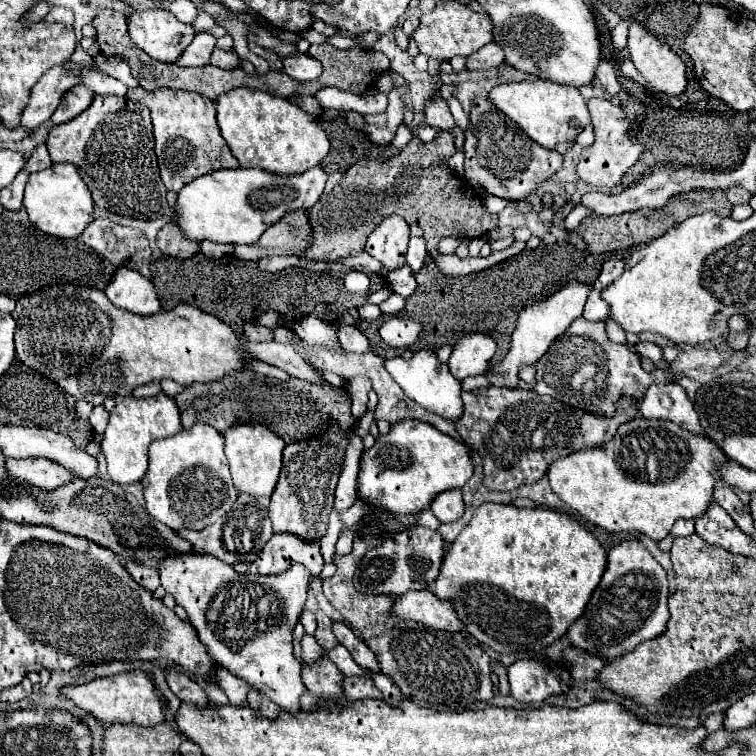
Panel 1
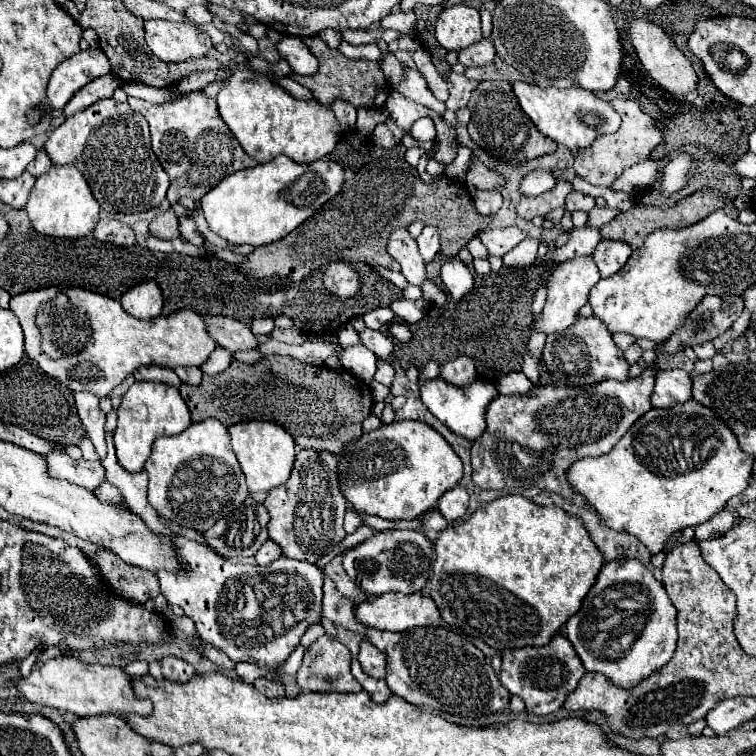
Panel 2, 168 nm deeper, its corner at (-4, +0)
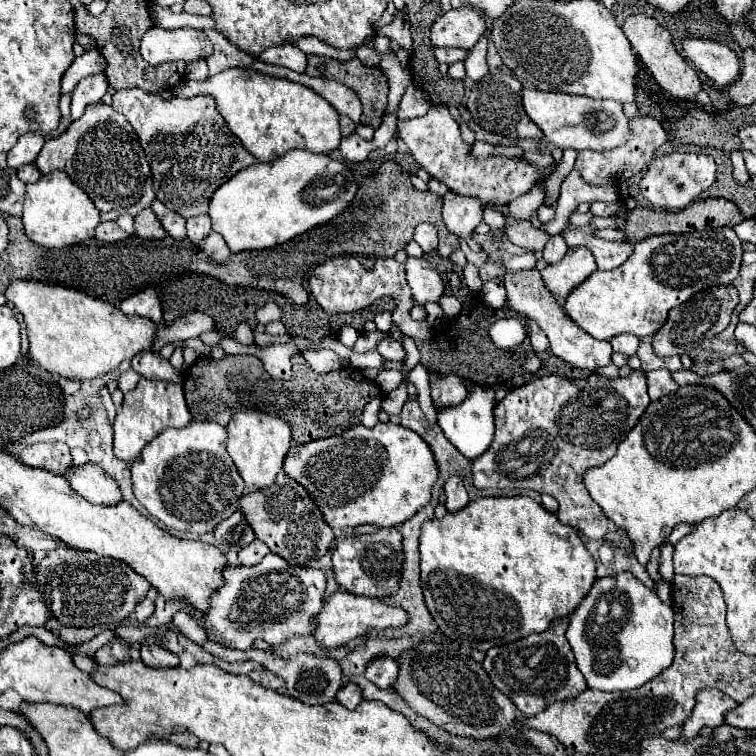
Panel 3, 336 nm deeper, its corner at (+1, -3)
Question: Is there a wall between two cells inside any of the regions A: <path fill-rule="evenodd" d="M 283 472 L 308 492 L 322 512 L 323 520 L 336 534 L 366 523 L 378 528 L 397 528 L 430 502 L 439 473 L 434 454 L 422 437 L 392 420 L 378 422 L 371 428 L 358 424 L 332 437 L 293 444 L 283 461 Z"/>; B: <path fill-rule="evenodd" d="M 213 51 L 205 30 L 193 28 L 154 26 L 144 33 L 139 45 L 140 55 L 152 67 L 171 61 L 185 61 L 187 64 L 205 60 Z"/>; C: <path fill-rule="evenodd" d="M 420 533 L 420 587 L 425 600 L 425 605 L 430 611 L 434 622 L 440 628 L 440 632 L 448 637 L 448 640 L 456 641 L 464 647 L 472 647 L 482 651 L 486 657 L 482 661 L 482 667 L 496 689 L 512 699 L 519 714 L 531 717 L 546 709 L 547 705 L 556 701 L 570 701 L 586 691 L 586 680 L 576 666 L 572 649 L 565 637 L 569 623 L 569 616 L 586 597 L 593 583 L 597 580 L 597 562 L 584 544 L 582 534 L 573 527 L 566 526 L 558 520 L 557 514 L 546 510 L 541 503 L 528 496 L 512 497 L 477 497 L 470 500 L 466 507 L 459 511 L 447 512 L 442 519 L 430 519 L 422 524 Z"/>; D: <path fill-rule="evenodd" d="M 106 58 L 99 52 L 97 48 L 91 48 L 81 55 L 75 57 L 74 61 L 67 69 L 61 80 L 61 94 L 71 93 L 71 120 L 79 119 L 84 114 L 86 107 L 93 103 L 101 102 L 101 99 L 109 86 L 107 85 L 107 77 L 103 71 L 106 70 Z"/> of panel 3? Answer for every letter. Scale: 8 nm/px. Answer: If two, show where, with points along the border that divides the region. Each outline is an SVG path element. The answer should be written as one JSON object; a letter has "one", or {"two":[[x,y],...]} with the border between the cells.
{"A":"one","B":"one","C":{"two":[[568,616],[556,617],[542,632],[530,632],[515,640],[494,645],[485,653]]},"D":{"two":[[103,72],[85,76],[71,92]]}}

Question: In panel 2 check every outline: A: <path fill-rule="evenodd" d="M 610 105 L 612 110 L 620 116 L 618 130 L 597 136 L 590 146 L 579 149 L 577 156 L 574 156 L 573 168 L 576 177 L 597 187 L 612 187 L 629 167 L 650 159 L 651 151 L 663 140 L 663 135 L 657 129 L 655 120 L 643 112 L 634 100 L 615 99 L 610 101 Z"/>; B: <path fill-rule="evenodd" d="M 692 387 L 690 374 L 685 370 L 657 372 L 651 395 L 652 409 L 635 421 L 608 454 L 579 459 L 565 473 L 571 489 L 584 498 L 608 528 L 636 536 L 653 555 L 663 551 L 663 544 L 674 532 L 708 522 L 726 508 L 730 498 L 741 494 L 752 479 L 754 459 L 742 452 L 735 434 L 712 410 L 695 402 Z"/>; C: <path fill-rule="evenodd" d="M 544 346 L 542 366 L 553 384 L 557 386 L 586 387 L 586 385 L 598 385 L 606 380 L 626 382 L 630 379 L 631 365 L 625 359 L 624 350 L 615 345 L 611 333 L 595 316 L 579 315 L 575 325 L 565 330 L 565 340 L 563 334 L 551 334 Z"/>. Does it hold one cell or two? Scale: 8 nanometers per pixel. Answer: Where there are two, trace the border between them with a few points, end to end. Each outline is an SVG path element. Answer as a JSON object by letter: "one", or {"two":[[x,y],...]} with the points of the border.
{"A":"one","B":{"two":[[692,399],[670,408],[652,408]]},"C":"one"}

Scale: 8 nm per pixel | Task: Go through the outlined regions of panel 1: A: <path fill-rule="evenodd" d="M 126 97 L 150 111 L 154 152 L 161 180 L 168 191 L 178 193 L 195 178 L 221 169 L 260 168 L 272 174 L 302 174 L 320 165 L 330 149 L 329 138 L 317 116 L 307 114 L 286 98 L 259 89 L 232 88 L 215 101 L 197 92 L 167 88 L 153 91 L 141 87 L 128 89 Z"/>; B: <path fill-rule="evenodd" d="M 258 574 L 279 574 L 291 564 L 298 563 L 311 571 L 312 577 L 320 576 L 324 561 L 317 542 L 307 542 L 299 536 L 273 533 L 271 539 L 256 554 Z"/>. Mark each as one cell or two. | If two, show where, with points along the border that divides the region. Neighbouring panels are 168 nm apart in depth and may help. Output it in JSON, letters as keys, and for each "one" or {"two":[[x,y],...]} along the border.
{"A":{"two":[[214,101],[215,119],[220,135],[240,166]]},"B":"one"}

